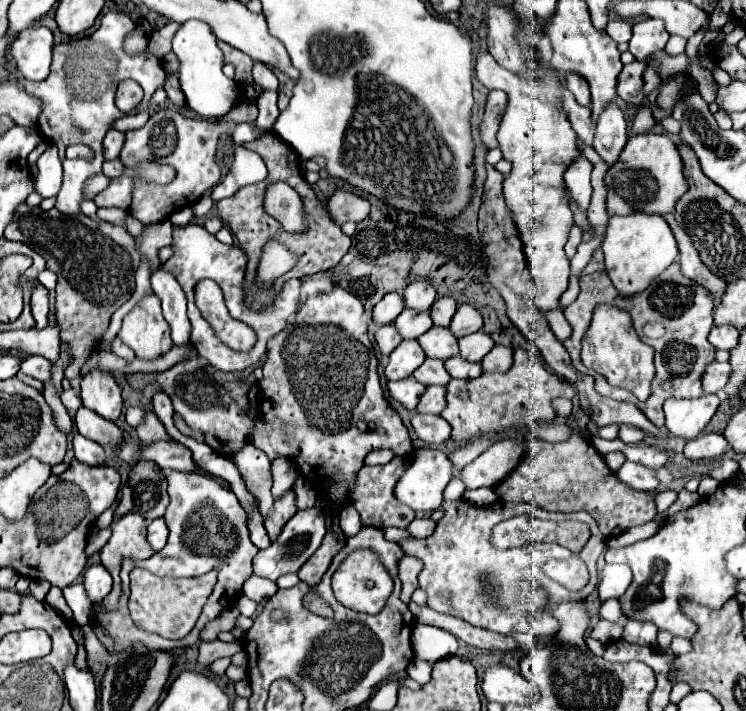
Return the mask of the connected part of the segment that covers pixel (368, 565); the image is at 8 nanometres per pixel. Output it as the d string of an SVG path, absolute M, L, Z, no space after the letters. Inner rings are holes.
M361 548L361 550L351 552L339 564L339 568L333 574L333 592L335 592L335 598L341 604L345 604L347 608L355 608L357 612L377 614L385 606L391 590L393 590L393 578L389 576L387 568L379 562L379 556L375 556L375 552L369 550L369 548ZM367 580L373 582L373 588L365 588Z

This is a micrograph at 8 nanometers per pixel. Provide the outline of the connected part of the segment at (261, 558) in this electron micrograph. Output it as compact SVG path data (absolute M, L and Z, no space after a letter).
M307 508L307 510L297 510L297 514L283 526L281 534L277 536L275 542L271 542L269 548L259 550L253 558L253 574L267 578L267 580L277 580L283 574L297 572L307 558L319 548L323 536L325 536L325 520L323 514L317 508Z

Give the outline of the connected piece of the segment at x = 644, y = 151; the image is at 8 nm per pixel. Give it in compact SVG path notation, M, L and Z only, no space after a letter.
M641 134L633 136L621 150L617 162L605 174L607 184L607 212L609 214L669 214L675 210L677 200L687 192L683 176L683 162L677 146L667 134Z

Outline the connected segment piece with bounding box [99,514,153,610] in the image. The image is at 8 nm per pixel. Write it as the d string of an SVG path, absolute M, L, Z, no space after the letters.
M125 514L119 520L113 520L111 538L99 552L101 564L111 572L111 576L115 580L111 594L103 600L103 606L107 610L117 608L117 600L121 596L121 588L119 588L121 562L125 558L143 560L143 558L149 558L153 554L151 546L145 540L145 534L147 534L145 520L139 514Z

